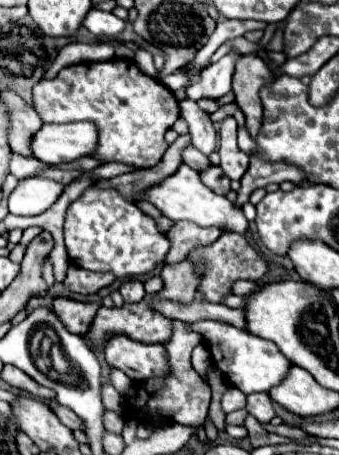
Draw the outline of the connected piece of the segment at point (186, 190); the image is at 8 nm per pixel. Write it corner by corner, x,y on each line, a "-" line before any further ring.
184,163
180,165
180,169
172,177
164,179
160,185
152,187
150,191
146,191
138,199
146,199
146,201
154,203
162,211
162,215
166,215
170,221
190,221
190,223
196,223
200,227
218,227
224,233
232,233
234,231
234,233
244,235
248,231
248,221
246,221
242,209
236,207
230,199
212,193
202,183
198,171
190,169

